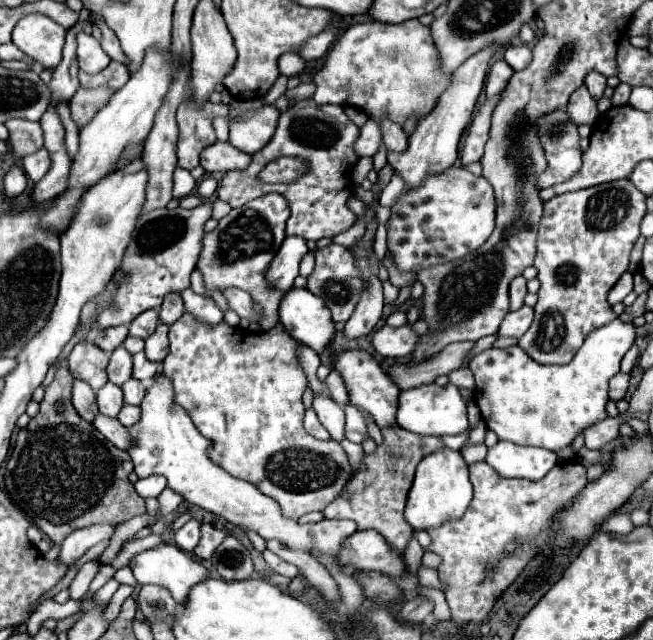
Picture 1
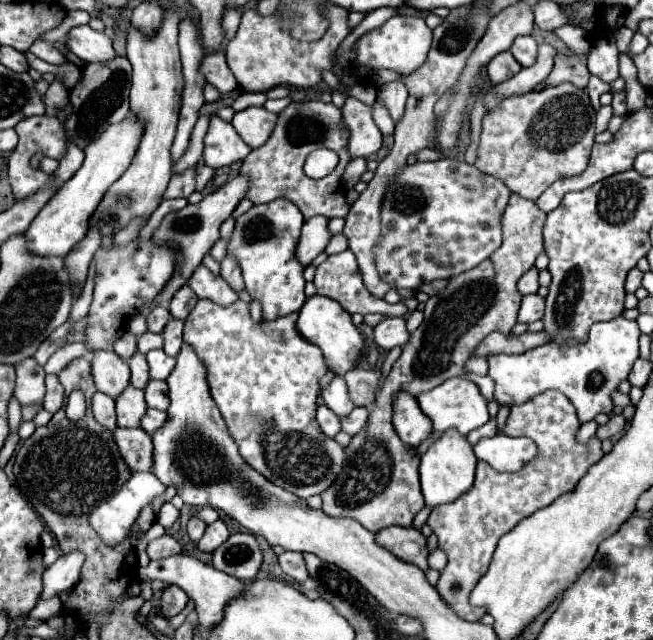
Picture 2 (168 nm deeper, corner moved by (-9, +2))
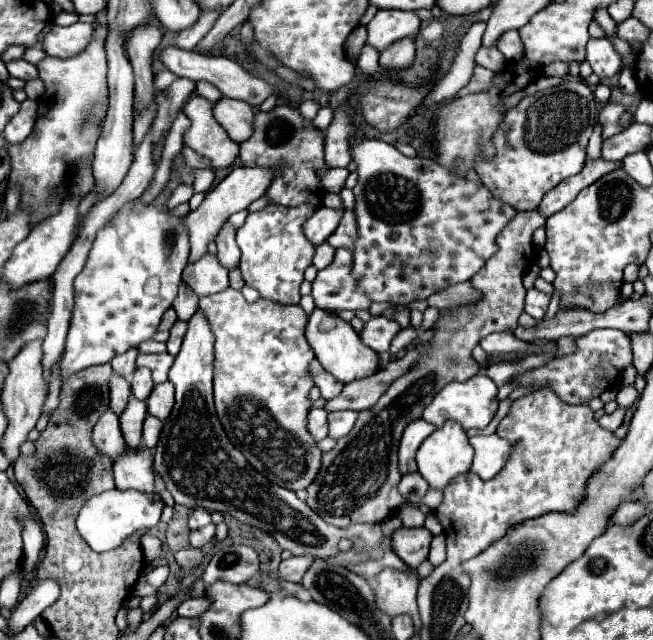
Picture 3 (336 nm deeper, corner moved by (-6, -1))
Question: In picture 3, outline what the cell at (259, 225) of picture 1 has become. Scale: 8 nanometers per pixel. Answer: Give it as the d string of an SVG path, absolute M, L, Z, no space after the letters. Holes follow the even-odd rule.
M268 204L260 212L250 212L244 226L236 232L236 242L242 250L240 272L246 286L256 288L262 298L280 304L300 302L300 284L304 282L304 270L312 264L314 246L306 240L302 224L314 214L314 208L306 204L300 208L286 208Z

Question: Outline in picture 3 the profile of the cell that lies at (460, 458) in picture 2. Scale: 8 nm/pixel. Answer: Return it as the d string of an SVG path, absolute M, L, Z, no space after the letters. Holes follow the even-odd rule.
M448 422L444 424L444 428L434 430L428 440L424 440L422 448L418 450L416 462L418 462L418 472L426 478L430 488L444 490L456 476L466 474L470 470L472 458L474 458L474 448L470 446L466 432L456 422Z

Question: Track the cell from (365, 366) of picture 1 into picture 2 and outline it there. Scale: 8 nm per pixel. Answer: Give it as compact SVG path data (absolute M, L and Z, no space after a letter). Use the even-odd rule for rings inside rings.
M399 393L393 405L393 425L407 447L417 449L433 433L431 419L419 409L417 399L409 393Z

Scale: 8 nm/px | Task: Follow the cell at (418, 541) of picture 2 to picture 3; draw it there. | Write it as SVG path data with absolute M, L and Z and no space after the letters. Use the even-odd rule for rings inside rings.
M398 528L390 538L392 550L410 566L418 568L428 558L428 548L432 542L432 534L426 528Z

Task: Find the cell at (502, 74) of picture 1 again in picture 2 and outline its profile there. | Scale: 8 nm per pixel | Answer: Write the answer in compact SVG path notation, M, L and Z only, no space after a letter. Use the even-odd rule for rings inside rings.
M509 51L499 53L499 57L493 57L487 63L487 75L491 77L491 81L495 85L511 79L515 73L519 73L519 69L521 69L521 65L515 61L515 57Z

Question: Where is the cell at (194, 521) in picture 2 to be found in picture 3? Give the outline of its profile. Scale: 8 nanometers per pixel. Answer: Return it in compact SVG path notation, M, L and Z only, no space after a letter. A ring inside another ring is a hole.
M196 508L196 510L192 510L192 514L190 514L188 526L190 526L190 530L198 530L198 528L206 526L208 522L210 522L210 512L204 510L204 508Z

